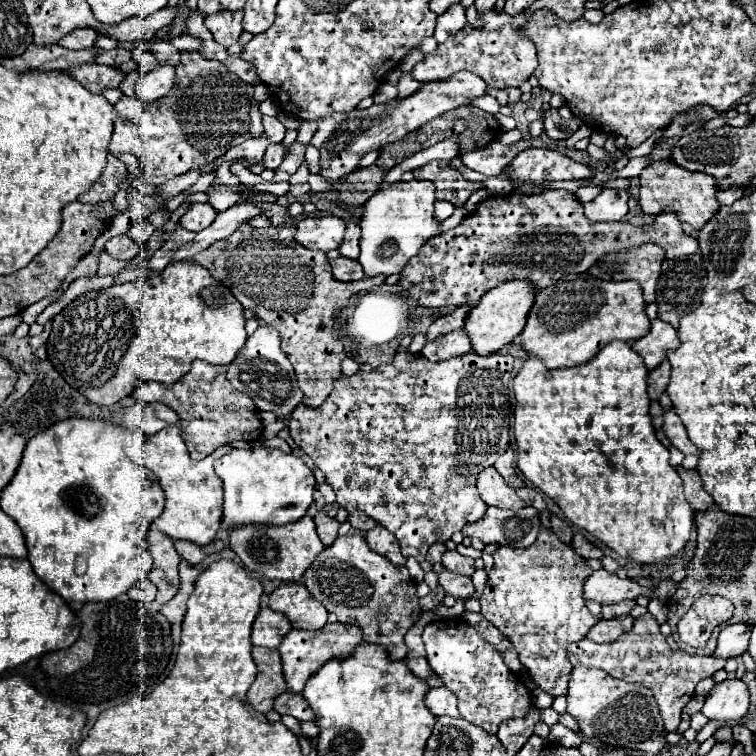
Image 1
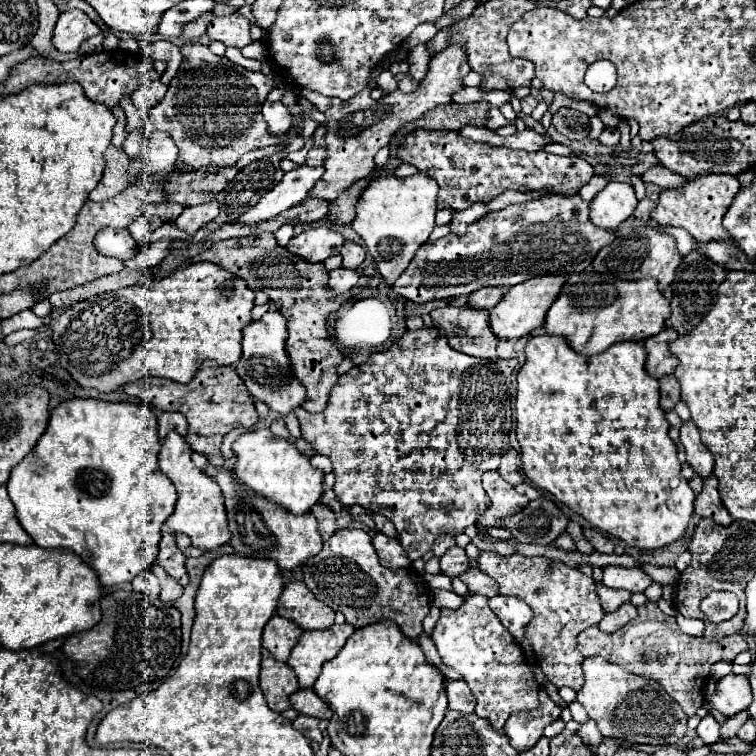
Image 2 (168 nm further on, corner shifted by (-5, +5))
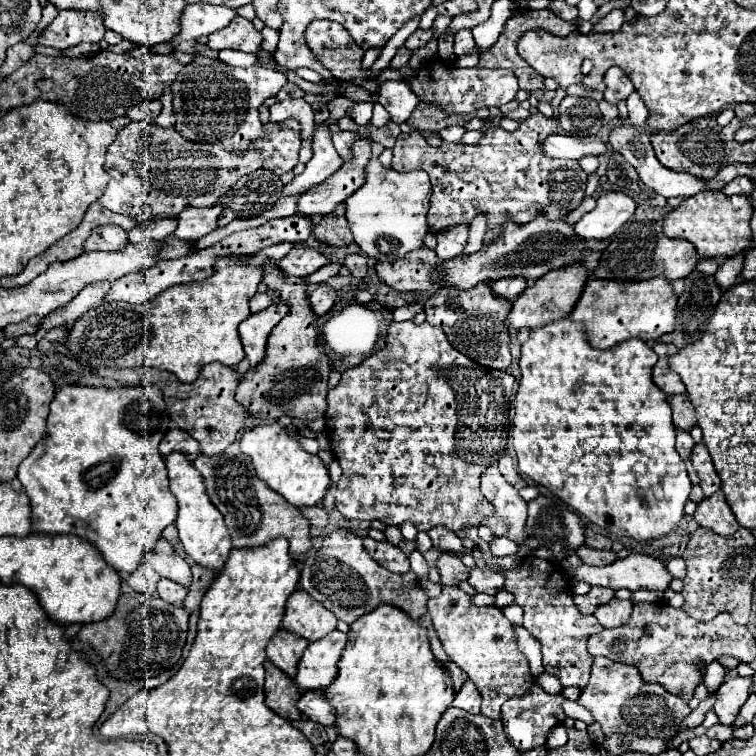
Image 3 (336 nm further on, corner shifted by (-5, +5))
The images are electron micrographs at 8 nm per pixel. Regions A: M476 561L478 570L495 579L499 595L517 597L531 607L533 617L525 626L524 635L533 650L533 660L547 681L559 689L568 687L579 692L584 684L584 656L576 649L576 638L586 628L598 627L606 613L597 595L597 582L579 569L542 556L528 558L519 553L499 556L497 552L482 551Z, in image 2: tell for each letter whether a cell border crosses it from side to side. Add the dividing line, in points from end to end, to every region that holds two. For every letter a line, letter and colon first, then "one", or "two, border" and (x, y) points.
A: one

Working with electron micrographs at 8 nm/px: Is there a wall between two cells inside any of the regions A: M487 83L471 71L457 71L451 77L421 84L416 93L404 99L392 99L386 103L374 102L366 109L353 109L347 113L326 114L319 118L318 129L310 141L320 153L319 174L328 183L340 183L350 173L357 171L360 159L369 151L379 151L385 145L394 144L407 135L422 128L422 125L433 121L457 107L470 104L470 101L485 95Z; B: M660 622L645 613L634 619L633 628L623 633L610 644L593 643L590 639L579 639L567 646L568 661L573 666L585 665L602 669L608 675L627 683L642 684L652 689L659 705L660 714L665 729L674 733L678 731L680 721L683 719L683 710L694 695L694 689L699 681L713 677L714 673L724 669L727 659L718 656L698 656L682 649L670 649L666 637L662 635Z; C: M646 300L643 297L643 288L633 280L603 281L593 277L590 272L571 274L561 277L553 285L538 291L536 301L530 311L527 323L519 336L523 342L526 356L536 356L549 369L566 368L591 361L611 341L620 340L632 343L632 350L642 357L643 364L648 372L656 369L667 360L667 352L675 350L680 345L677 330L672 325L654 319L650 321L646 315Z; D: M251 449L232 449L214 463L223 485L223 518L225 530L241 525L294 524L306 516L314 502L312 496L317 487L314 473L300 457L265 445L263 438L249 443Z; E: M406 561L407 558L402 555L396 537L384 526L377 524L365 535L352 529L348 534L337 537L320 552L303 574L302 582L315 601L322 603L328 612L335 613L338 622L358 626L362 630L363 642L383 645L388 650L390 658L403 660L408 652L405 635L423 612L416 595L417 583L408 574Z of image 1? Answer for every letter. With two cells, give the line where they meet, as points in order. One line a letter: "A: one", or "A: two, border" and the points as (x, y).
A: one
B: one
C: two, border (651, 321), (649, 331), (632, 343)
D: one
E: two, border (364, 535), (365, 542), (374, 551), (382, 554), (392, 564), (404, 566)

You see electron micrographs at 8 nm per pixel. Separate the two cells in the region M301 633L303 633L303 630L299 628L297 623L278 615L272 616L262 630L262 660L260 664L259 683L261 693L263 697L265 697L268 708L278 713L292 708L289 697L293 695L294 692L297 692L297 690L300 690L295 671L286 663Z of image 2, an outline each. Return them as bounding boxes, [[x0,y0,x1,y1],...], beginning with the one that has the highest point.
[[262,615,303,663],[260,648,300,713]]

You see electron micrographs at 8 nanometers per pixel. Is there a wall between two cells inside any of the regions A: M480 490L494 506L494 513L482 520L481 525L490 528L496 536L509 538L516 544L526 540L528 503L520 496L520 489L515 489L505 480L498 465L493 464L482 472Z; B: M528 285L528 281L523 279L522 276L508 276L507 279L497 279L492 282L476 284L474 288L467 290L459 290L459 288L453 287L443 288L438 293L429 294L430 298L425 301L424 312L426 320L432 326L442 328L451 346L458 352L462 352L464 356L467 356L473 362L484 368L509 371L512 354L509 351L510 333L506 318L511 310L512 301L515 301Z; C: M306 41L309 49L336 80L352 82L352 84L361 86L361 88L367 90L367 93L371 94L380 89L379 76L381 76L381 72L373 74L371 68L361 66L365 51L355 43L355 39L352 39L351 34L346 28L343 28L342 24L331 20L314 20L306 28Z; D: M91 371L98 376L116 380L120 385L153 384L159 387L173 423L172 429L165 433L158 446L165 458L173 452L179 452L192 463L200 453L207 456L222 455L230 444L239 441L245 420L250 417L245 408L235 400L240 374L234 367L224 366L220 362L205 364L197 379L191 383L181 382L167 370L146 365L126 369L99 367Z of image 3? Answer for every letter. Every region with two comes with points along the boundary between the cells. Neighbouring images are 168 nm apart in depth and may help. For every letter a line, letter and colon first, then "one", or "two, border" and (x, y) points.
A: one
B: two, border (490, 282), (490, 288), (496, 294), (512, 300)
C: one
D: two, border (173, 426), (178, 426), (186, 431), (198, 443), (200, 452)

